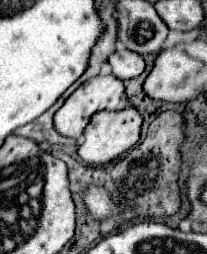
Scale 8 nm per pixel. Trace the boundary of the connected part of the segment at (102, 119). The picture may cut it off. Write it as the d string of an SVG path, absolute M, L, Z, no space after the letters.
M127 106L117 112L109 112L109 110L95 112L83 132L85 142L79 146L79 156L83 158L83 162L93 164L93 166L101 166L101 164L107 164L107 162L119 158L123 152L127 152L139 140L141 122L143 122L143 118L135 106Z

